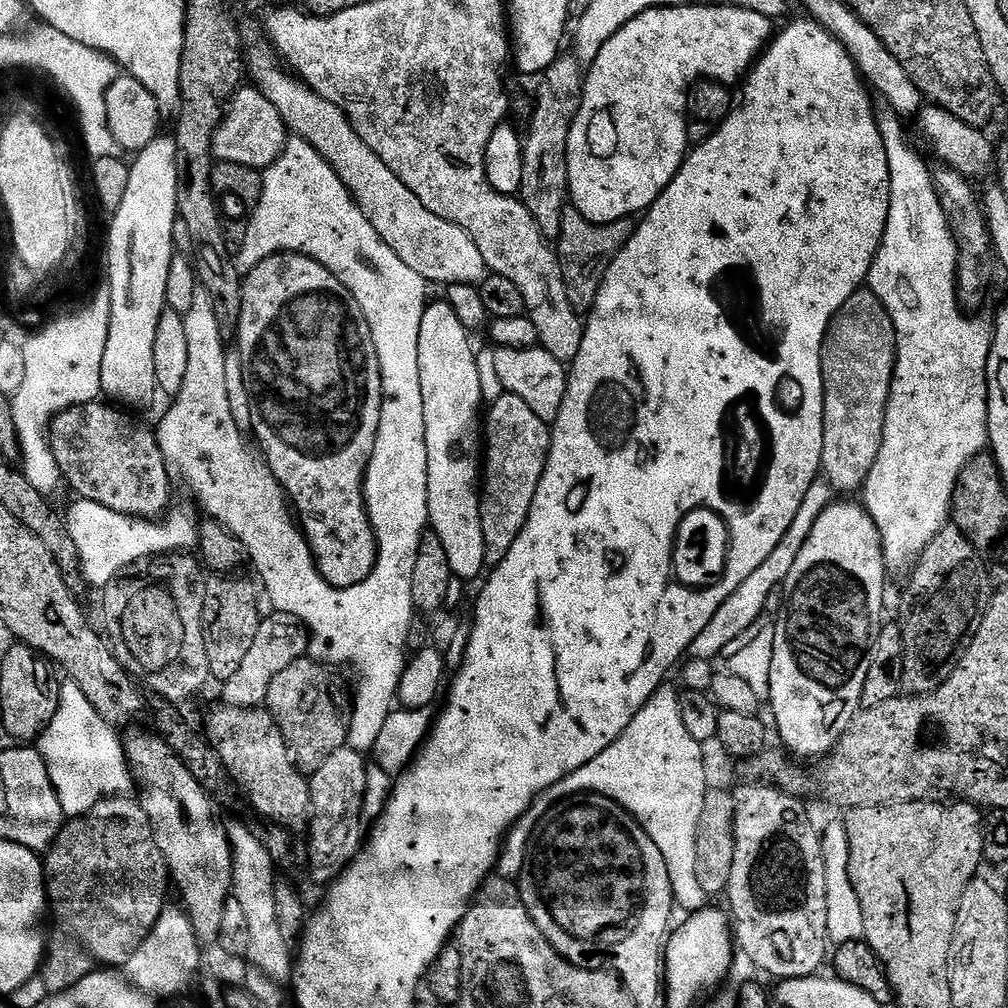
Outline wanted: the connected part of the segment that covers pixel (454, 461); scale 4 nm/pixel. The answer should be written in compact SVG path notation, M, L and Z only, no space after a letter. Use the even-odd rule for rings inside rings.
M447 302L435 304L429 303L425 307L422 314L422 326L418 330L418 374L422 382L422 414L426 418L426 466L423 471L428 475L428 481L424 484L422 489L423 495L426 497L426 515L427 523L430 525L431 531L438 538L438 542L442 542L442 547L446 549L446 558L450 562L450 570L453 577L457 581L472 580L480 571L485 571L486 565L484 559L486 558L486 546L482 538L482 518L480 517L480 492L478 491L478 481L482 476L482 387L479 385L478 366L476 365L476 352L472 344L468 341L470 338L469 331L464 329L464 326L458 320L457 314Z

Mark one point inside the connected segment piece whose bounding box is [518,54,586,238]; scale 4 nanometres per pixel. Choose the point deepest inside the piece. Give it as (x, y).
(544, 191)

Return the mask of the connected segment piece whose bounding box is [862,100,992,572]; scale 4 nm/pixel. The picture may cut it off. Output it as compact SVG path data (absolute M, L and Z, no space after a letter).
M881 100L873 101L872 103L872 114L875 118L875 125L880 128L880 133L882 134L882 142L886 146L886 162L890 166L890 214L888 215L888 221L886 222L886 230L884 231L884 237L882 238L882 242L880 243L880 249L878 250L878 254L874 258L874 262L870 266L870 270L868 271L868 279L866 281L867 287L873 293L873 295L877 296L880 299L881 304L884 305L884 310L887 312L888 317L892 319L892 329L896 332L896 373L894 374L894 378L892 379L892 389L890 390L890 398L888 399L888 405L886 406L885 410L885 430L882 434L882 446L878 452L877 461L874 462L873 468L870 470L868 476L865 478L864 485L862 487L862 503L865 508L868 509L868 513L870 514L870 518L874 518L874 522L878 526L878 534L880 535L880 544L884 547L884 563L887 565L889 569L892 568L896 572L900 572L903 570L904 567L911 565L913 563L914 558L919 557L920 553L926 551L928 548L928 544L932 541L937 534L943 530L944 527L949 523L950 520L950 513L952 511L952 495L954 494L954 490L956 489L956 483L958 482L958 478L962 474L962 470L965 466L968 465L972 461L975 456L981 455L985 451L986 445L988 444L988 359L990 358L990 354L992 353L992 332L986 330L984 332L984 328L980 324L968 324L968 320L964 316L960 316L960 308L962 309L961 301L958 299L958 271L956 272L956 263L961 263L962 260L962 253L958 247L958 242L952 236L952 228L948 225L948 219L946 218L946 214L944 213L944 205L941 201L940 195L936 193L935 187L928 186L928 188L916 188L916 184L924 183L927 178L929 181L930 172L928 176L928 168L924 165L924 160L922 157L919 156L918 153L915 152L914 149L908 145L908 140L904 137L904 128L901 122L901 119L896 116L889 116L890 118L884 120L884 115L889 115L892 112L892 107L889 103L886 103Z

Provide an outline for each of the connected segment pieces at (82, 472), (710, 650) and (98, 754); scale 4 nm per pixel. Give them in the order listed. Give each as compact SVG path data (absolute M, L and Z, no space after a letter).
M108 402L75 404L64 412L57 412L46 432L52 447L50 456L79 499L98 502L118 514L160 518L169 511L170 469L164 463L155 431L139 424L132 416L135 415L125 414Z
M817 482L810 486L810 490L806 490L806 498L802 498L802 506L798 510L794 522L790 524L790 530L786 530L782 542L778 542L778 546L774 546L774 556L766 558L766 562L762 562L759 572L753 574L752 579L747 580L744 585L738 586L738 590L734 594L730 594L730 598L726 598L726 602L722 602L722 606L714 614L712 621L702 630L702 634L698 634L698 638L694 638L691 651L694 653L695 659L715 661L714 658L719 652L727 653L761 619L759 616L764 612L764 603L767 602L768 595L779 584L783 585L787 581L790 570L806 542L808 532L822 514L822 510L833 503L833 500L834 492L827 483Z
M71 682L59 685L60 705L50 722L50 726L44 731L38 740L38 751L44 759L44 765L48 768L48 777L58 794L58 802L62 806L65 817L81 816L91 810L100 800L107 800L114 796L123 796L131 793L134 781L128 770L128 762L124 759L124 746L121 737L116 737L117 729L107 724L90 706L86 694Z

